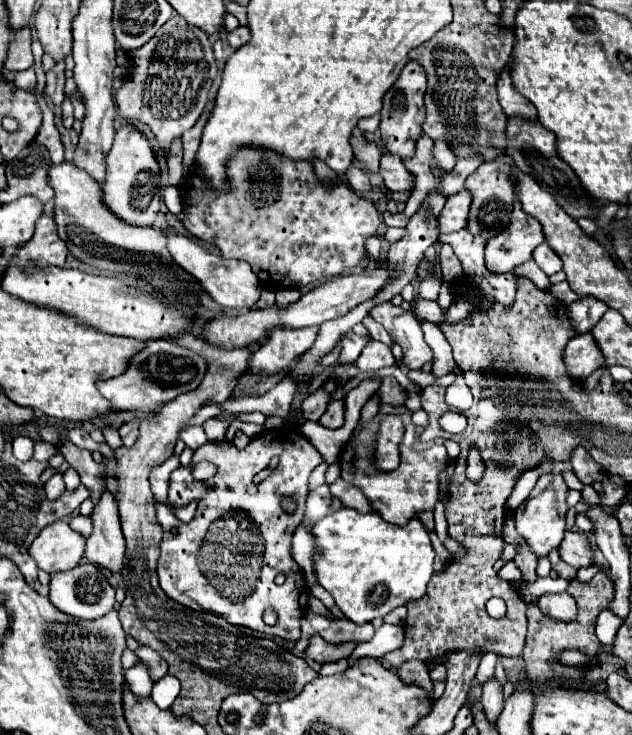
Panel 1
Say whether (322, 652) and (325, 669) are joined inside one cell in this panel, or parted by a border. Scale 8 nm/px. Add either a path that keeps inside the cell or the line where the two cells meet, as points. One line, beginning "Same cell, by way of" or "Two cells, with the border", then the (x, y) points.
Two cells, with the border (321, 664), (334, 661), (341, 661), (344, 659), (349, 660)

